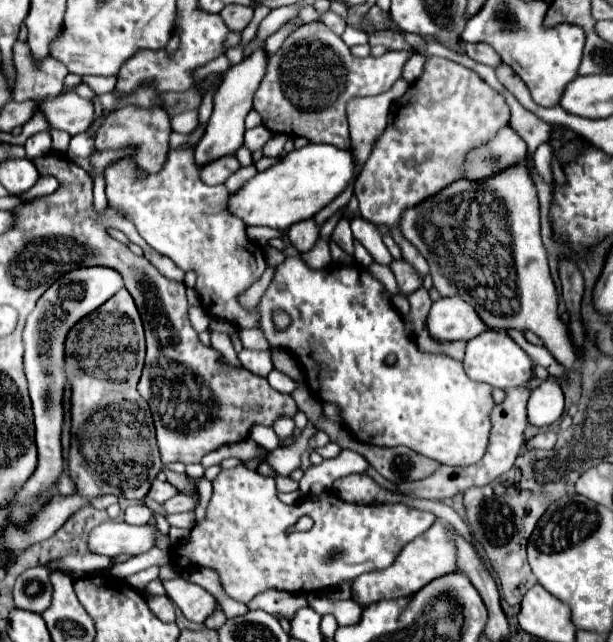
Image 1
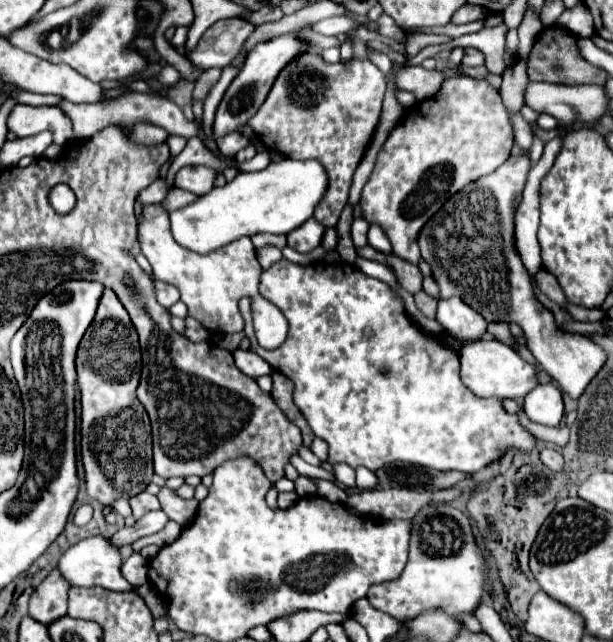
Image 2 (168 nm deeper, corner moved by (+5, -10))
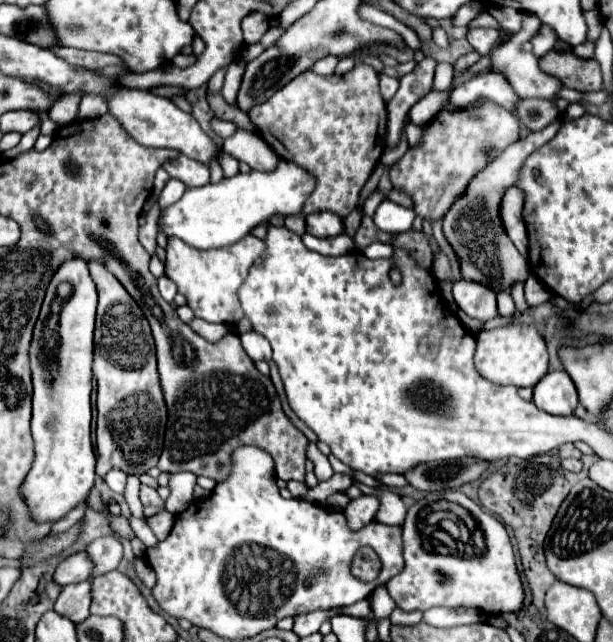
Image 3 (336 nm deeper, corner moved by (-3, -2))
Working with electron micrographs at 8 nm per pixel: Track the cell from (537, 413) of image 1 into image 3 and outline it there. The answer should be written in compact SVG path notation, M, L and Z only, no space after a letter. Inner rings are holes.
M565 370L547 372L533 388L533 402L539 406L539 410L557 416L573 414L579 404L575 384Z

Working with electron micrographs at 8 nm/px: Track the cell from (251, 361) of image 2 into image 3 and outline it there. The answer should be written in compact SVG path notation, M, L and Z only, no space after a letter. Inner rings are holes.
M251 330L251 332L241 334L241 342L243 342L243 348L245 348L245 352L249 354L249 358L251 358L253 362L257 362L257 360L269 362L269 360L271 360L269 340L267 340L265 336L261 336L259 332Z

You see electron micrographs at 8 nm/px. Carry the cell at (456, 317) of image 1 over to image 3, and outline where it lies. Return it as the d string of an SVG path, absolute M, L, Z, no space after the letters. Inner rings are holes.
M457 280L453 284L453 298L457 306L469 314L471 318L477 318L481 322L487 322L497 316L497 302L495 292L479 282L473 280Z

